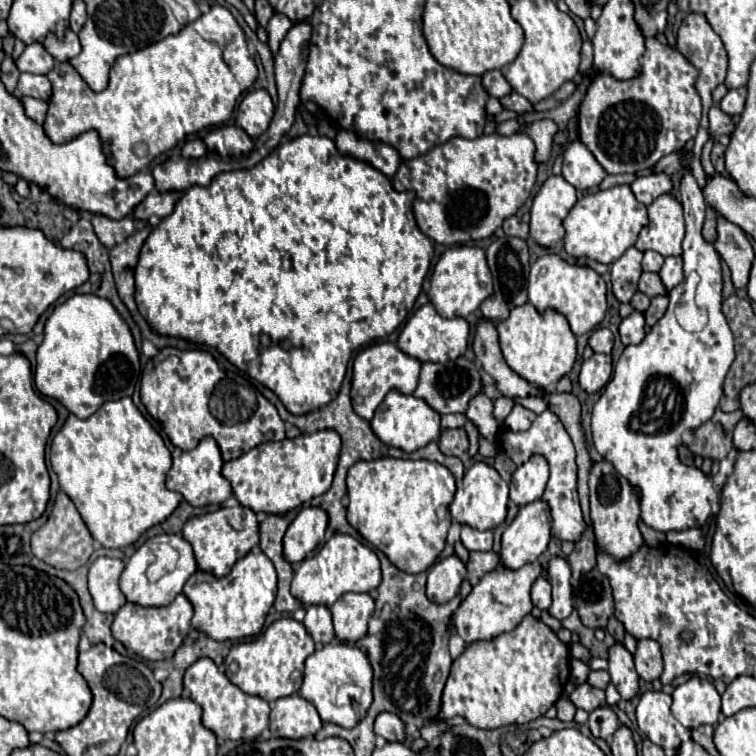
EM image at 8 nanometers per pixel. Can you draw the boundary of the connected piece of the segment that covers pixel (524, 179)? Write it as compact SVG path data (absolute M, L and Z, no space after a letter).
M525 134L513 136L479 136L473 140L467 138L451 138L449 142L435 146L427 154L413 158L409 162L401 162L397 174L393 176L393 188L405 192L407 188L415 190L416 197L413 201L413 213L417 226L435 242L453 246L465 244L471 240L481 240L491 236L507 216L513 216L523 202L529 198L535 178L537 178L537 164L533 160L535 144Z

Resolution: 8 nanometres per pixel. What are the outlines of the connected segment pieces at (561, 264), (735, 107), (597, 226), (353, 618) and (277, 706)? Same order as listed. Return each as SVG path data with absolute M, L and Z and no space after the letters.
M541 256L535 264L531 264L529 276L529 302L537 308L537 312L555 310L563 314L575 336L587 334L595 330L597 324L605 318L607 312L607 286L605 280L591 268L567 264L559 256Z
M745 88L729 90L729 92L723 96L719 108L721 108L725 114L729 114L729 116L741 114L741 112L743 112L743 106L745 106L745 96L747 96L747 90L745 90Z
M613 186L577 200L569 210L565 226L565 250L573 258L591 258L601 264L613 264L637 240L639 230L647 224L647 208L635 198L629 186Z
M343 594L333 606L333 626L335 626L335 636L343 642L355 644L367 634L367 620L373 614L373 598L369 594Z
M299 694L275 700L271 708L271 736L277 738L305 738L321 730L321 718L311 702Z

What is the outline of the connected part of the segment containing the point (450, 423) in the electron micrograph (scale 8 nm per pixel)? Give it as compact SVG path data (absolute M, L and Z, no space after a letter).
M447 414L441 418L443 428L461 428L467 422L465 414Z

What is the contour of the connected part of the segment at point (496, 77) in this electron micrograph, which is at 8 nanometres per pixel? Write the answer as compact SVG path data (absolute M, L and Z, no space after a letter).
M501 70L485 72L481 78L483 78L483 88L485 88L485 92L487 92L489 96L493 96L493 98L503 98L503 96L507 96L507 94L511 92L511 86L509 86L509 82L503 78Z

